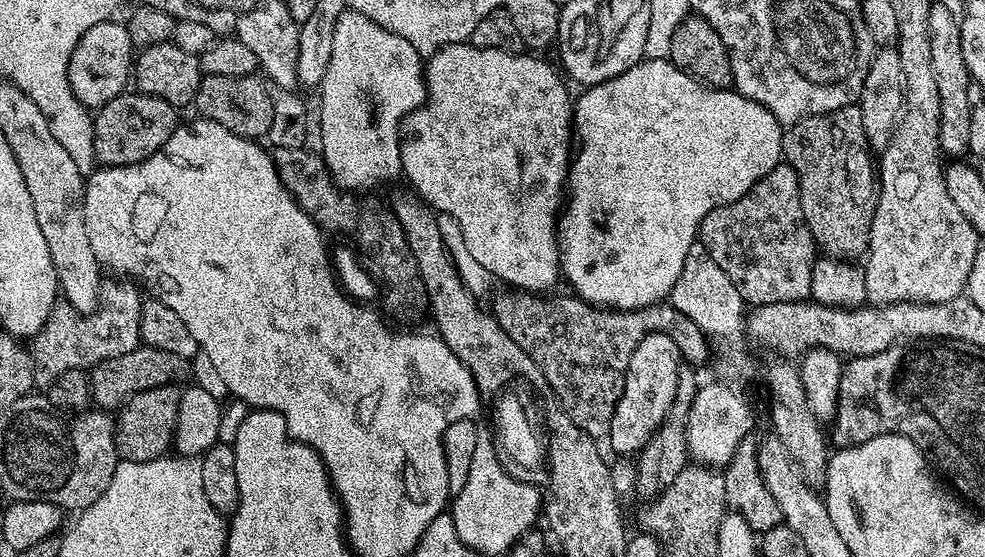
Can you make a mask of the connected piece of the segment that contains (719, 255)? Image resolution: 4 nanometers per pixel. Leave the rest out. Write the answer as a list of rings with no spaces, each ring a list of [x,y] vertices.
[[[781,162],[774,166],[774,170],[763,176],[749,192],[742,194],[742,198],[710,210],[700,223],[698,240],[710,258],[722,266],[722,271],[730,277],[730,282],[734,282],[738,294],[749,305],[794,302],[811,297],[810,274],[818,259],[818,245],[802,214],[798,174],[789,164]]]

